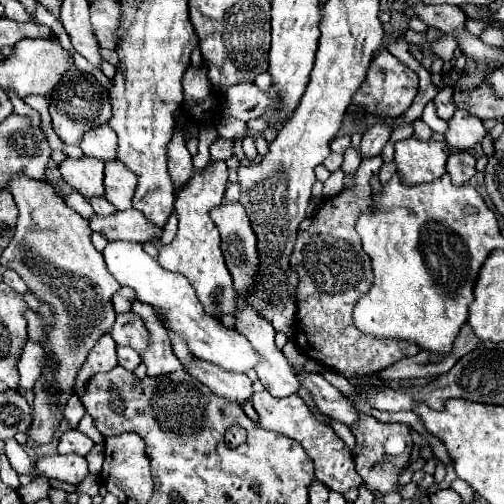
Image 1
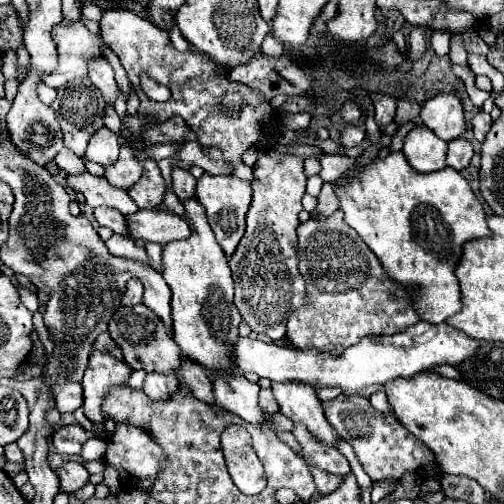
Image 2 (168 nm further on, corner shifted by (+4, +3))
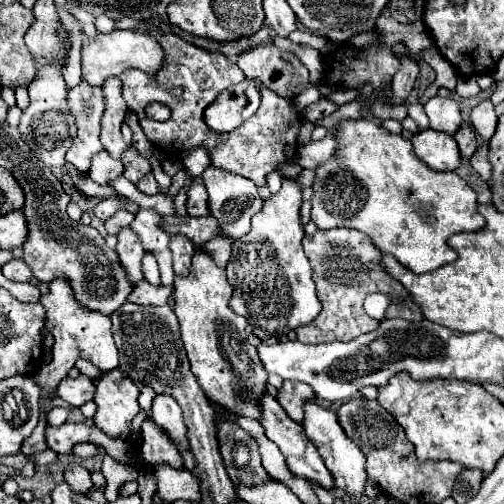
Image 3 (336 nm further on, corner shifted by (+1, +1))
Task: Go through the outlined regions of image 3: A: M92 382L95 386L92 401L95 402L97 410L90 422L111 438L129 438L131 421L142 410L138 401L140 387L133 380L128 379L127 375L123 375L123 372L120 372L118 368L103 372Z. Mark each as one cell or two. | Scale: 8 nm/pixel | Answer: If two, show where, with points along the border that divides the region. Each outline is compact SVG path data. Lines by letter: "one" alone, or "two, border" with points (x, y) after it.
A: one

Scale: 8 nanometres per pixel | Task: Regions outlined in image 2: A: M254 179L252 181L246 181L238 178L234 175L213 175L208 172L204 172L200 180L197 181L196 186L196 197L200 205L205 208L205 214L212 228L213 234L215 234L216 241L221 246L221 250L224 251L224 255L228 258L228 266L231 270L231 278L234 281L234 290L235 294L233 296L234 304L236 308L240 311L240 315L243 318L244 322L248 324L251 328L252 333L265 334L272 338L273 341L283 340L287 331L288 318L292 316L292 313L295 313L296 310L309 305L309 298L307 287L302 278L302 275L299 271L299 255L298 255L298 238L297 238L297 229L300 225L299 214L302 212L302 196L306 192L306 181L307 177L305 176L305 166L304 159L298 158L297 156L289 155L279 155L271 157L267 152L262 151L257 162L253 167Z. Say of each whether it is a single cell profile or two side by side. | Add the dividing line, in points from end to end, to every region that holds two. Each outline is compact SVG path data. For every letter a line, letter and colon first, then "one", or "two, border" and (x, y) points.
A: two, border (251, 182), (252, 197), (244, 220), (244, 231), (228, 258)

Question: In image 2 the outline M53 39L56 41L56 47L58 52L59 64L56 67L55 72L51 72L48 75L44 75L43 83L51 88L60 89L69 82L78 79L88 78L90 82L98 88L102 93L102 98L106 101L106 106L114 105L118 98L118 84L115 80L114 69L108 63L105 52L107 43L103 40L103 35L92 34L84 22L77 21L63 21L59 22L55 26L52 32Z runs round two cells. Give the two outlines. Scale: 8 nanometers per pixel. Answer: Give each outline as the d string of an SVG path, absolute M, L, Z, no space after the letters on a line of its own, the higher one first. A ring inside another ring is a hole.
M80 20L59 22L52 35L56 41L59 64L55 72L44 75L46 86L60 89L73 80L86 79L92 61L105 58L108 47L103 35L92 34Z
M106 57L101 61L92 61L87 78L102 93L106 106L114 105L118 98L119 87L115 80L114 69Z

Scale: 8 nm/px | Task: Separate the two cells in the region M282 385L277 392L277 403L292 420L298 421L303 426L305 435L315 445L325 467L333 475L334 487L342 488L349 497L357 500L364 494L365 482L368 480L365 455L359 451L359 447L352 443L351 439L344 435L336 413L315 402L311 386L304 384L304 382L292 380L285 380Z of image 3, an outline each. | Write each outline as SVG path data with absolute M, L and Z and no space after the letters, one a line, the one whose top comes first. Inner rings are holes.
M285 380L277 392L277 403L292 420L301 423L303 420L303 400L314 396L311 386L304 382Z
M314 396L303 400L302 407L304 415L300 424L303 426L307 438L311 440L321 455L325 467L333 475L334 487L342 488L349 497L357 500L364 494L365 482L368 480L365 455L359 451L359 447L355 443L352 443L351 439L344 435L333 410L321 407L315 402Z

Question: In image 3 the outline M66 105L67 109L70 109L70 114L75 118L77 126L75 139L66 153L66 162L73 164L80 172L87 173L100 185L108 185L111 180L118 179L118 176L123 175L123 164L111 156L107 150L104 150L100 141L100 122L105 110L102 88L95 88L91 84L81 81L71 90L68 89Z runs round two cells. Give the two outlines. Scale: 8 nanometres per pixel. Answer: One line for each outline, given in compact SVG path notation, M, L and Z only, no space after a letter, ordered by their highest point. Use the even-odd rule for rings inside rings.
M81 81L68 89L66 105L77 126L75 139L66 153L66 162L86 173L93 155L103 149L100 141L100 122L105 110L102 88Z
M100 149L100 152L93 155L91 166L86 172L92 180L100 185L108 185L111 180L118 179L124 172L123 164L116 160L107 150Z

